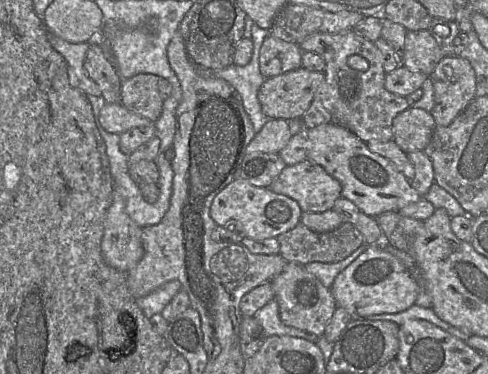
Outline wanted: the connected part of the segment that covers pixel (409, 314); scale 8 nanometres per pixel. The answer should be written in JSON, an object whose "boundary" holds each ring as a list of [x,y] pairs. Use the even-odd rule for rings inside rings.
{"boundary":[[[423,278],[415,305],[399,313],[371,315],[365,319],[391,321],[397,325],[401,325],[410,320],[426,320],[441,329],[447,329],[447,326],[441,322],[441,319],[431,308],[431,298],[425,289],[425,280]]]}

